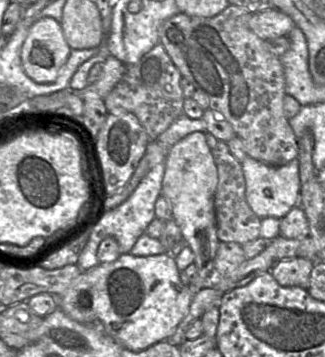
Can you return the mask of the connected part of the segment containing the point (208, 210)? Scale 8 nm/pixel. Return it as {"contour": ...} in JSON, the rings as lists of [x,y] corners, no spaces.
{"contour":[[[193,132],[172,146],[165,161],[162,195],[170,203],[173,219],[195,256],[194,263],[199,277],[190,282],[189,287],[193,293],[212,287],[214,259],[220,242],[214,206],[217,185],[218,171],[204,132]]]}

